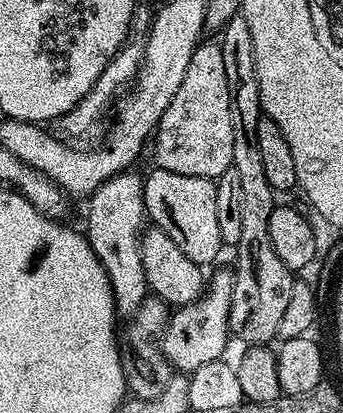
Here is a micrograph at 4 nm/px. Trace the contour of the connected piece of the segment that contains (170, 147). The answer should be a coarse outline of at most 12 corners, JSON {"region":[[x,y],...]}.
{"region":[[220,41],[195,48],[159,120],[156,169],[216,180],[232,167]]}

